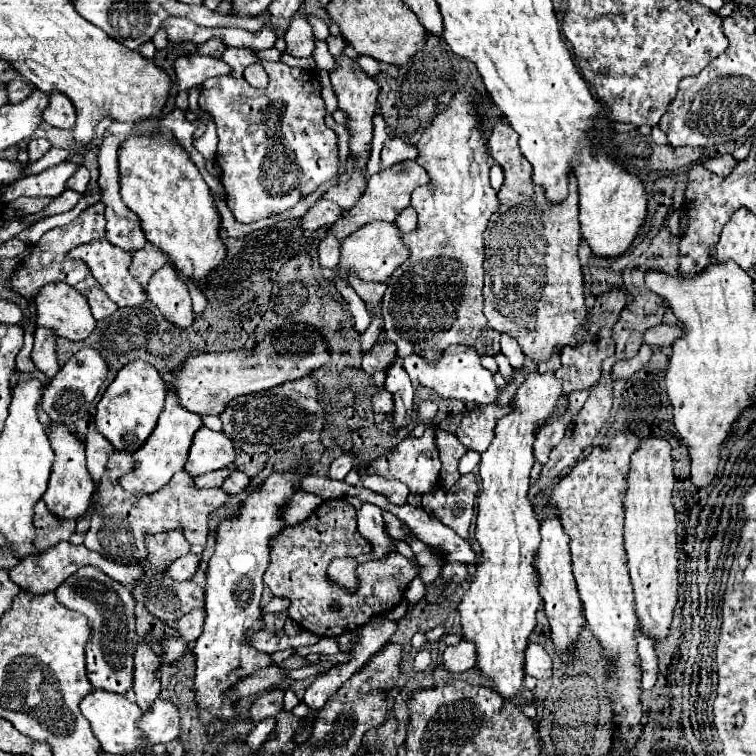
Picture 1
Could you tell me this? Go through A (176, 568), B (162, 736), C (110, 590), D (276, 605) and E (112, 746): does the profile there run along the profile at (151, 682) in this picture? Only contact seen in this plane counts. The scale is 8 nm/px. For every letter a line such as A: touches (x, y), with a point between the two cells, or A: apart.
A: apart
B: touches (150, 706)
C: touches (134, 667)
D: apart
E: touches (136, 703)

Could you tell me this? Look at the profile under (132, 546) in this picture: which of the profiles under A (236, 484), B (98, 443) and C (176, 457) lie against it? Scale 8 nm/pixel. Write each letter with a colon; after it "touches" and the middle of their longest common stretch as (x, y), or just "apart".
A: touches (225, 491)
B: touches (105, 469)
C: touches (141, 493)

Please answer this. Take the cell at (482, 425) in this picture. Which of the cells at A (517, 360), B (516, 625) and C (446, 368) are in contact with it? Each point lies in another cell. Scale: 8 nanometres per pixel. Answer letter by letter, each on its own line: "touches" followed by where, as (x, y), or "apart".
A: apart
B: touches (494, 428)
C: touches (485, 404)

